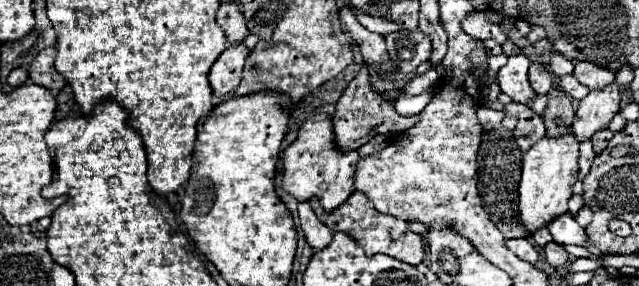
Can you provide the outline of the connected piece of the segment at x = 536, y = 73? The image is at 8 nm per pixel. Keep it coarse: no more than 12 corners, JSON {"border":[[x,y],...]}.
{"border":[[545,64],[529,66],[529,82],[537,94],[547,94],[553,86]]}

